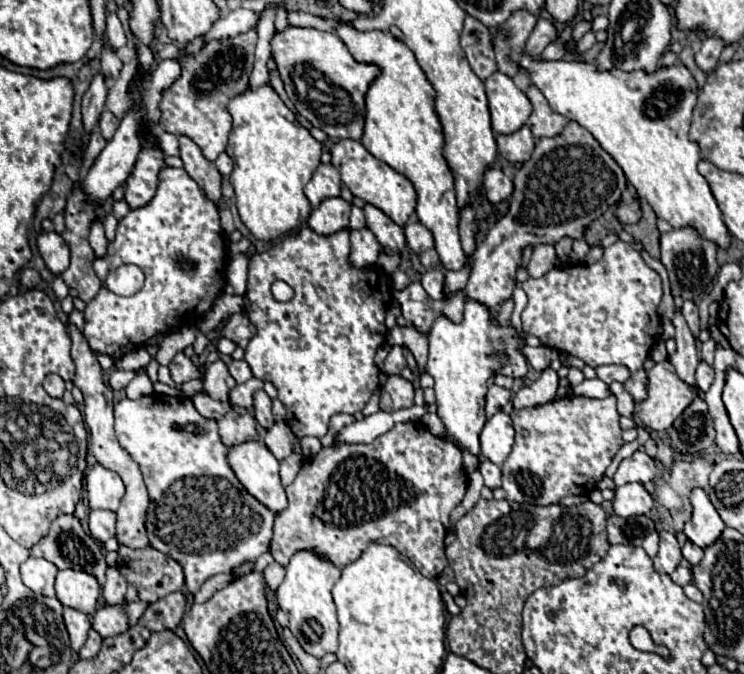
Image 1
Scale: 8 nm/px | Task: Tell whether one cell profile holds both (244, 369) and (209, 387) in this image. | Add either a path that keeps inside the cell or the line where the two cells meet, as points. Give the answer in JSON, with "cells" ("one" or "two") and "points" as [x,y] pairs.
{"cells":"two","points":[[227,362],[228,372],[230,373],[230,376],[232,376],[232,378],[234,378],[234,380],[237,382],[237,385]]}

